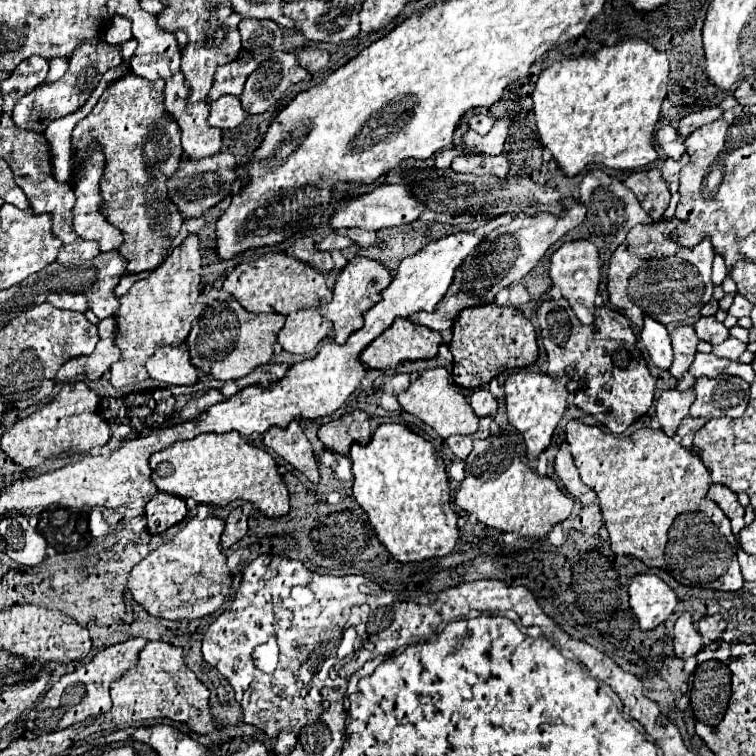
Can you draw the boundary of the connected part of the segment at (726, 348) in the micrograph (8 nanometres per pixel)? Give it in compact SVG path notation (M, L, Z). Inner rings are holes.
M727 338L725 342L721 342L719 346L713 346L713 352L719 356L719 358L727 358L727 360L737 360L743 352L745 352L745 344L737 338Z

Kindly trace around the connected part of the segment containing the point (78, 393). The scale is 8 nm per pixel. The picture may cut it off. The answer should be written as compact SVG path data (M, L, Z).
M67 382L61 392L33 414L17 420L13 428L5 430L1 438L1 450L19 466L35 468L49 456L65 452L87 454L89 450L103 446L109 440L109 422L99 414L99 396L85 382Z

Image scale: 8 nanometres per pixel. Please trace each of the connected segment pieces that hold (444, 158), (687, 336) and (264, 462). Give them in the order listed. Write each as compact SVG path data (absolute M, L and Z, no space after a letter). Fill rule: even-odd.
M451 148L451 150L443 150L437 158L435 158L435 166L437 168L449 168L449 164L451 164L451 160L455 158L455 156L459 156L461 154L461 150L459 148Z
M675 326L669 332L669 336L671 336L671 344L673 344L673 364L671 364L669 372L679 380L681 374L693 362L699 338L697 338L693 326Z
M227 432L227 434L199 434L193 440L177 442L167 450L159 450L151 454L149 466L153 470L151 478L161 492L175 494L181 498L193 498L195 502L207 502L217 506L227 506L233 500L247 500L255 508L259 508L267 516L283 516L289 512L289 494L287 488L277 472L277 464L263 448L257 448L243 440L241 434Z

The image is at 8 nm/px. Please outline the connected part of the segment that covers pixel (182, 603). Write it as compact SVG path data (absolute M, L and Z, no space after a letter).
M209 514L205 520L193 516L183 524L183 528L173 536L171 542L165 542L157 546L153 552L149 552L149 556L143 558L129 574L127 588L131 590L135 602L139 602L151 616L167 620L193 620L217 612L229 600L233 588L233 576L227 568L227 556L223 554L223 548L219 544L223 526L225 520L215 514Z

